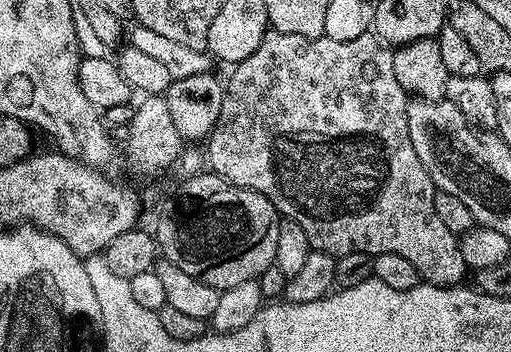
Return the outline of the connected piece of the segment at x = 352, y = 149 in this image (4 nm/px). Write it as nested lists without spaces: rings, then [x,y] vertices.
[[[267,31],[264,42],[256,46],[256,50],[244,62],[233,65],[230,81],[227,79],[222,93],[222,105],[220,106],[220,118],[218,125],[208,137],[205,145],[206,156],[210,159],[209,171],[216,176],[223,176],[230,184],[241,188],[253,188],[255,192],[264,194],[268,202],[279,214],[287,220],[295,220],[308,234],[308,242],[311,249],[316,252],[326,252],[332,257],[363,252],[365,256],[375,257],[381,252],[388,254],[400,254],[400,258],[408,258],[412,266],[416,266],[419,277],[425,283],[438,284],[442,288],[458,286],[468,276],[468,269],[464,258],[458,253],[459,237],[444,222],[440,222],[436,215],[434,205],[435,186],[428,170],[416,158],[416,150],[412,150],[412,142],[408,134],[408,120],[406,118],[406,105],[408,94],[396,82],[396,70],[394,69],[394,52],[383,41],[373,34],[367,34],[355,38],[350,42],[336,42],[324,35],[319,40],[300,38],[296,34],[284,34],[283,32]]]

